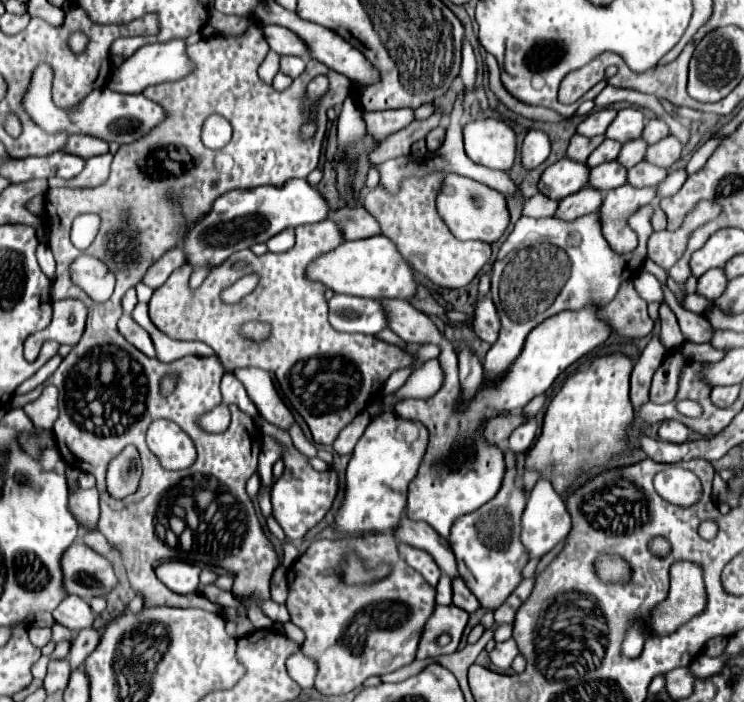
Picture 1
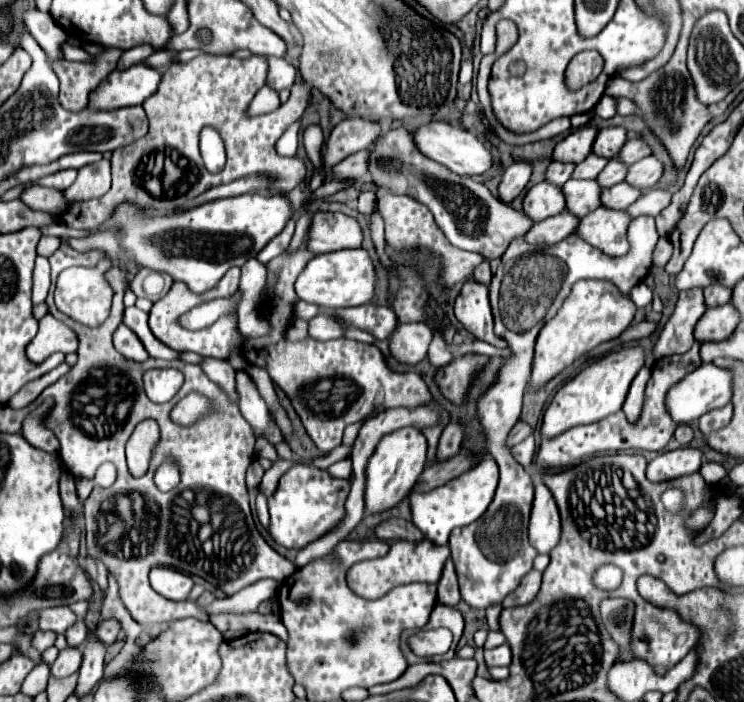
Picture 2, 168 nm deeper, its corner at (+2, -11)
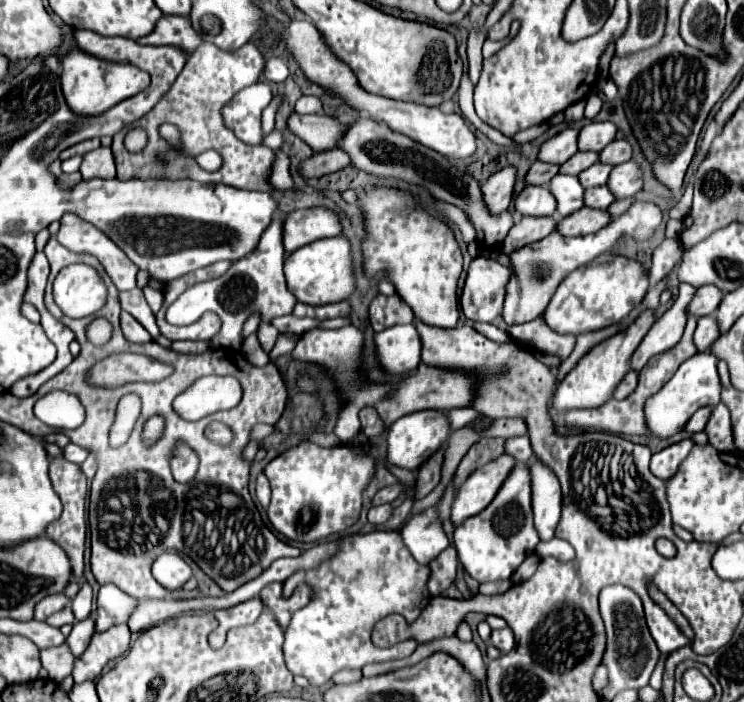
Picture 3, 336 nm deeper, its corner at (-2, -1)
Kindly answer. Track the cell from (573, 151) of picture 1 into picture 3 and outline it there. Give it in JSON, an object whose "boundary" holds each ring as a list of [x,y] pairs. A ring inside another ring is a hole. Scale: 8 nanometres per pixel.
{"boundary":[[[537,160],[537,162],[529,168],[527,184],[547,186],[555,174],[559,174],[559,166],[557,166],[557,164],[549,164],[549,162],[541,162],[541,160]]]}

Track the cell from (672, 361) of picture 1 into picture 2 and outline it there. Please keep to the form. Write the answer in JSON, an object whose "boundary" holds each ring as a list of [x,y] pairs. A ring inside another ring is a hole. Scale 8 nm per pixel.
{"boundary":[[[695,342],[689,352],[677,354],[677,356],[665,356],[653,364],[651,378],[645,388],[645,404],[643,404],[641,416],[635,424],[631,424],[623,412],[615,412],[613,416],[607,416],[605,420],[599,420],[597,424],[569,428],[569,432],[563,432],[561,436],[555,436],[553,440],[543,440],[539,454],[537,454],[537,466],[535,466],[537,472],[551,470],[551,468],[569,468],[591,456],[619,452],[619,450],[627,450],[627,448],[641,448],[641,450],[653,450],[653,452],[663,450],[677,428],[677,424],[673,424],[673,420],[665,408],[667,390],[671,388],[671,384],[679,382],[685,374],[693,372],[701,364],[699,346],[701,344]]]}

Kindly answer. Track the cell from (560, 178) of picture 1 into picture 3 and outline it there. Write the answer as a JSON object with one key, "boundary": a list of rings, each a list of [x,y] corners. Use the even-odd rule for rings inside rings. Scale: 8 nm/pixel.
{"boundary":[[[525,186],[515,198],[515,208],[523,216],[545,216],[555,214],[557,200],[547,186]]]}

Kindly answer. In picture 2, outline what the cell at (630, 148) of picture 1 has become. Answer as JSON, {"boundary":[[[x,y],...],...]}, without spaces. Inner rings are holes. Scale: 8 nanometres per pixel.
{"boundary":[[[609,160],[609,164],[597,176],[597,184],[601,184],[601,188],[611,188],[611,186],[623,182],[625,174],[627,174],[625,164],[621,164],[619,160]]]}

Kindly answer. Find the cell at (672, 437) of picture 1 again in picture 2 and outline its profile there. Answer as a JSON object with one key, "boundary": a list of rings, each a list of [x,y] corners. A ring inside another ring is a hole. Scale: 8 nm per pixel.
{"boundary":[[[687,424],[677,426],[677,430],[675,430],[675,440],[677,440],[679,444],[687,446],[687,444],[693,440],[693,428],[691,428],[691,426],[687,426]]]}

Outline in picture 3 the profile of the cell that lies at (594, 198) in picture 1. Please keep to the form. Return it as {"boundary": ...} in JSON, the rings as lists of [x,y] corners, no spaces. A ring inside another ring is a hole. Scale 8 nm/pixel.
{"boundary":[[[523,216],[521,222],[517,220],[517,224],[511,228],[511,234],[505,238],[505,248],[501,246],[501,250],[505,250],[505,254],[509,254],[529,242],[537,242],[537,240],[545,238],[553,230],[557,230],[557,220],[553,216],[541,216],[541,218]]]}

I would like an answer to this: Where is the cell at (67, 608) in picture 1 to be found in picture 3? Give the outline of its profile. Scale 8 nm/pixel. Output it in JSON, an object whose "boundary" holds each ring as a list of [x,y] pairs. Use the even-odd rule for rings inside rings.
{"boundary":[[[53,594],[49,598],[43,598],[37,606],[35,606],[35,620],[45,620],[51,614],[63,610],[71,600],[65,594]]]}

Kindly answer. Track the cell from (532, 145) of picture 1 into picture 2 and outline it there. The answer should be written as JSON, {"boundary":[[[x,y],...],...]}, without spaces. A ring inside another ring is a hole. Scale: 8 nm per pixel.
{"boundary":[[[513,162],[505,172],[503,178],[499,182],[499,196],[505,204],[511,204],[513,198],[517,198],[521,194],[521,190],[527,186],[531,178],[531,166],[527,162]]]}

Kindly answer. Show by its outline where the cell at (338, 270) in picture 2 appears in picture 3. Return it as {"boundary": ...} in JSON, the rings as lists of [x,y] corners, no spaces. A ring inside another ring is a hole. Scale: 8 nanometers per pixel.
{"boundary":[[[345,236],[323,238],[321,242],[311,242],[289,254],[285,262],[285,278],[289,282],[289,290],[297,296],[299,302],[305,304],[329,304],[347,300],[355,292],[355,264],[351,258],[351,242]]]}

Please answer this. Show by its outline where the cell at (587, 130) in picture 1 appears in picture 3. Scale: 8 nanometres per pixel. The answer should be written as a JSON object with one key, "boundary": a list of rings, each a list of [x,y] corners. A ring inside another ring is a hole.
{"boundary":[[[567,128],[567,130],[555,134],[541,146],[539,160],[551,162],[551,164],[567,162],[579,150],[577,140],[579,140],[579,128]]]}

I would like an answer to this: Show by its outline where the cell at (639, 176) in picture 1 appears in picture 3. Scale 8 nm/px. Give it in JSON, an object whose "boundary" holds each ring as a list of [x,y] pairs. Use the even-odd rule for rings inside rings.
{"boundary":[[[597,186],[597,188],[585,190],[585,206],[607,210],[611,202],[615,202],[615,194],[609,190],[609,186]]]}

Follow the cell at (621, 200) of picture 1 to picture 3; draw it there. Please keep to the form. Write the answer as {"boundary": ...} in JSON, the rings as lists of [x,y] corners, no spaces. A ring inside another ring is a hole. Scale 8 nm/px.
{"boundary":[[[583,206],[581,210],[577,210],[577,214],[563,218],[561,226],[557,226],[557,230],[565,236],[585,236],[585,234],[593,234],[593,232],[605,228],[611,220],[613,218],[607,210]]]}

